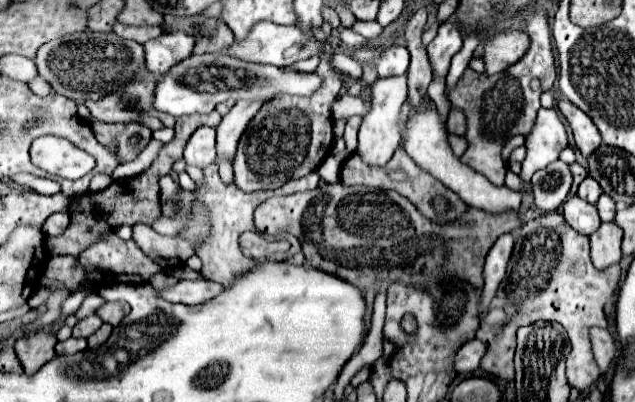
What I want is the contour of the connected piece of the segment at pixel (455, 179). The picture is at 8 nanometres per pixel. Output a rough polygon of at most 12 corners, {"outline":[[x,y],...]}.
{"outline":[[438,109],[406,123],[404,151],[486,213],[518,211],[522,195],[492,185],[448,145]]}

